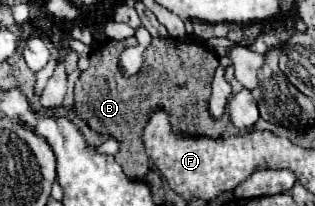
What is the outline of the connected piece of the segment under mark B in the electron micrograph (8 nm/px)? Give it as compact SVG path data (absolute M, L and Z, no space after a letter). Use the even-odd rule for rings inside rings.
M126 38L120 42L108 40L90 54L90 66L80 74L74 88L74 108L94 130L110 134L120 142L120 152L116 154L118 164L122 164L128 178L140 180L140 168L146 168L142 128L148 122L148 114L158 104L162 104L166 112L174 110L174 126L182 136L218 138L228 124L228 114L218 120L210 118L210 84L220 62L204 46L188 40L152 38L152 44L144 52L142 70L132 78L122 78L118 70L118 56L128 46L136 46L136 38Z

